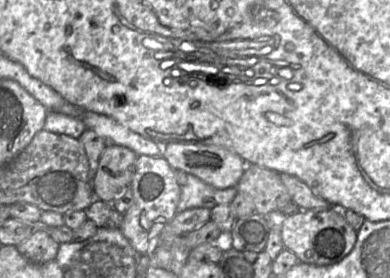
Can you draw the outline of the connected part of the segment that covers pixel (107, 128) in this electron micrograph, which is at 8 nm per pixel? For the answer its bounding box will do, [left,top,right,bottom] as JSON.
[82,111,165,157]

